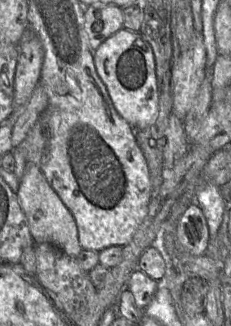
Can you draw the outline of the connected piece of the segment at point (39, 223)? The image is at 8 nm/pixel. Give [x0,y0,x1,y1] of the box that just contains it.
[16,162,82,258]

